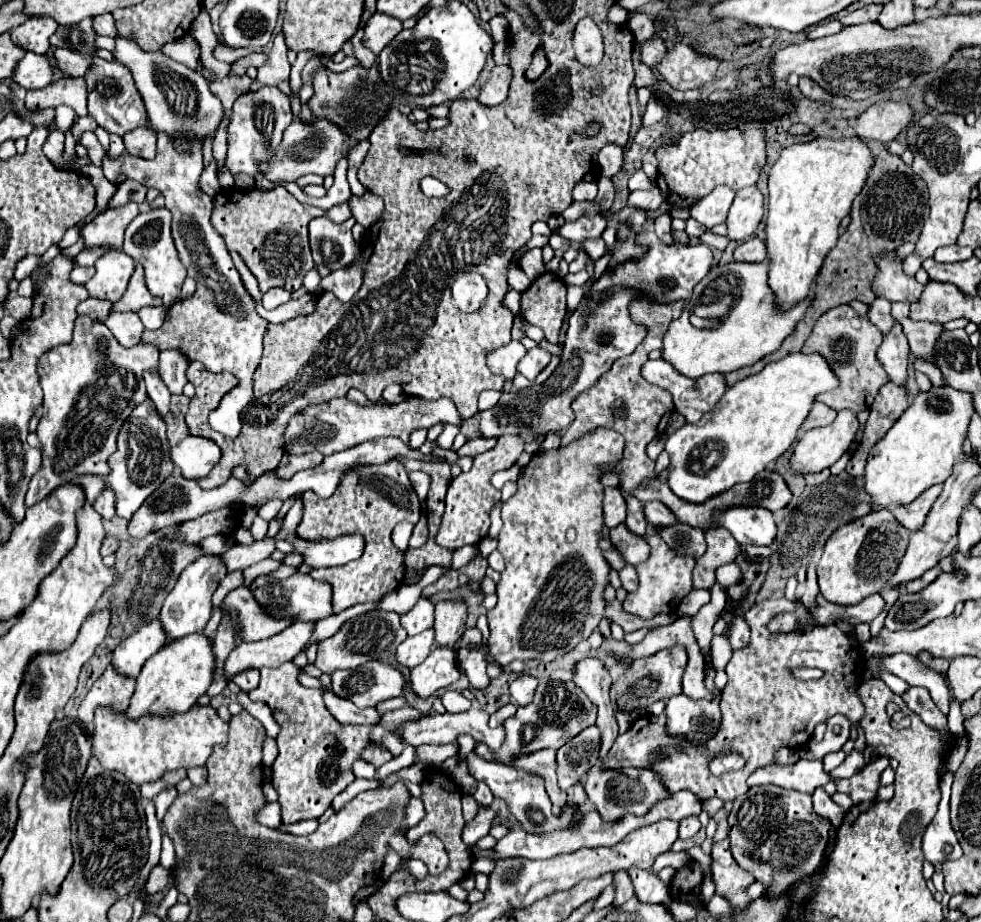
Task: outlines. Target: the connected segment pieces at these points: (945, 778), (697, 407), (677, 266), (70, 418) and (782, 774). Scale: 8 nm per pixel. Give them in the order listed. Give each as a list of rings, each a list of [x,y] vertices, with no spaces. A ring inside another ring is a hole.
[[[944,773],[940,779],[942,799],[938,805],[938,813],[934,815],[932,823],[926,827],[922,837],[922,851],[926,861],[930,863],[942,863],[946,859],[958,859],[962,855],[962,849],[950,825],[950,805],[948,805],[950,785],[952,785],[952,773]]]
[[[658,359],[658,361],[646,361],[646,363],[642,365],[640,375],[642,375],[646,381],[650,381],[652,385],[660,385],[662,389],[666,389],[666,391],[672,395],[672,401],[674,401],[676,411],[682,413],[688,423],[700,421],[700,417],[702,417],[704,413],[708,413],[708,411],[716,405],[716,401],[724,395],[724,391],[726,391],[724,375],[712,373],[712,375],[704,375],[704,377],[692,381],[692,379],[680,375],[678,371],[674,371],[672,365],[666,363],[666,361],[662,361],[662,359]]]
[[[640,229],[638,239],[642,243],[648,243],[648,253],[640,261],[628,261],[624,265],[618,265],[612,273],[604,273],[582,297],[578,309],[570,317],[570,327],[566,333],[564,353],[560,359],[560,365],[554,369],[554,373],[542,383],[534,385],[530,383],[526,389],[520,391],[504,391],[496,407],[480,413],[480,429],[484,437],[500,437],[506,433],[506,425],[526,425],[536,435],[564,435],[568,425],[574,421],[574,413],[570,409],[570,403],[576,399],[578,393],[590,389],[602,373],[606,373],[612,363],[624,355],[630,355],[646,337],[646,329],[642,325],[634,325],[628,315],[628,305],[632,297],[638,295],[638,291],[646,289],[652,297],[652,301],[678,301],[678,299],[690,299],[692,289],[706,277],[710,263],[712,263],[712,251],[710,247],[698,243],[698,245],[680,245],[662,243],[652,229]],[[602,335],[610,335],[610,345],[600,345],[598,339]]]
[[[78,317],[74,325],[74,339],[70,343],[50,349],[48,353],[44,353],[44,357],[40,357],[38,377],[44,389],[44,405],[36,435],[40,437],[44,449],[42,449],[42,469],[32,477],[26,493],[26,501],[24,501],[26,507],[32,507],[34,503],[42,501],[58,485],[78,475],[94,473],[106,477],[110,473],[108,457],[116,451],[118,431],[124,419],[132,413],[132,409],[146,399],[142,373],[146,367],[158,365],[158,353],[160,351],[154,345],[146,345],[146,343],[138,343],[136,347],[130,349],[120,347],[104,323],[92,321],[90,317]]]
[[[800,759],[794,765],[770,765],[750,775],[750,785],[760,785],[764,781],[808,795],[812,795],[816,787],[824,787],[830,780],[829,774],[822,767],[822,761],[808,759]]]

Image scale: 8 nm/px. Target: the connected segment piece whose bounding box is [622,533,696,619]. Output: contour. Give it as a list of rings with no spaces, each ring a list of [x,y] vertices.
[[[646,533],[644,539],[650,545],[650,557],[644,563],[636,565],[638,573],[638,589],[630,593],[622,607],[628,613],[634,613],[642,619],[650,619],[660,613],[674,613],[680,605],[680,601],[692,591],[692,569],[694,569],[694,557],[680,557],[676,555],[658,533]]]

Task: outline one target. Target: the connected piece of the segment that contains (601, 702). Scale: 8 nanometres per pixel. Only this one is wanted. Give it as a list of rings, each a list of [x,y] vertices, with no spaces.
[[[582,659],[576,665],[574,683],[588,695],[588,699],[598,709],[596,725],[602,731],[600,757],[604,757],[614,743],[614,709],[612,709],[610,695],[608,695],[610,685],[612,685],[612,677],[600,659]]]

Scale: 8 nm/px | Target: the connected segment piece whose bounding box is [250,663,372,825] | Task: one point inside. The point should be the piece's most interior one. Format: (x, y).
(315, 753)

